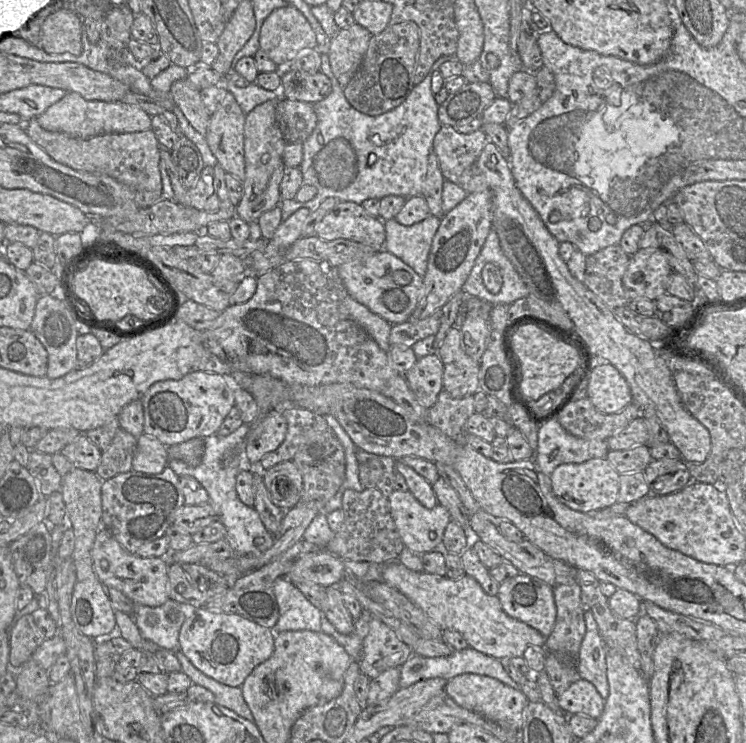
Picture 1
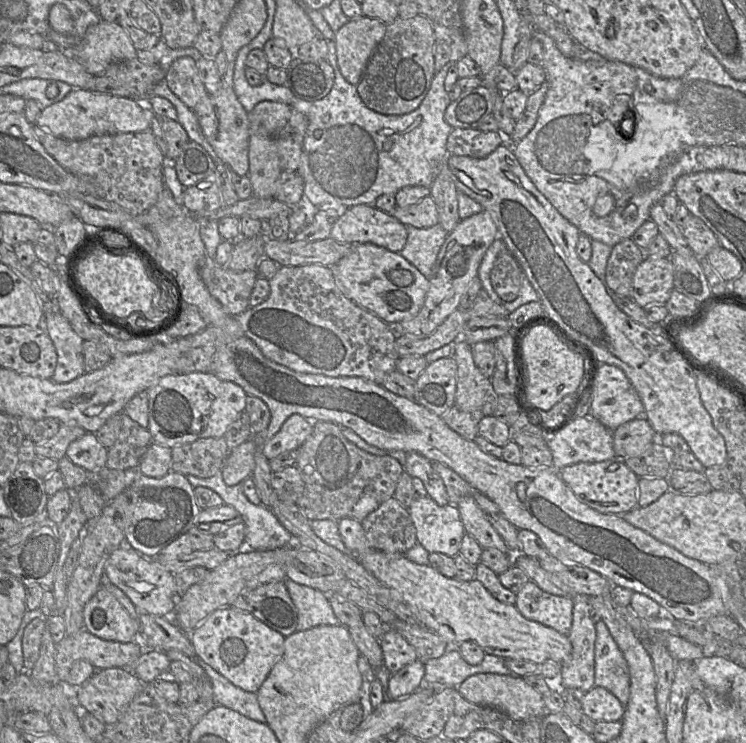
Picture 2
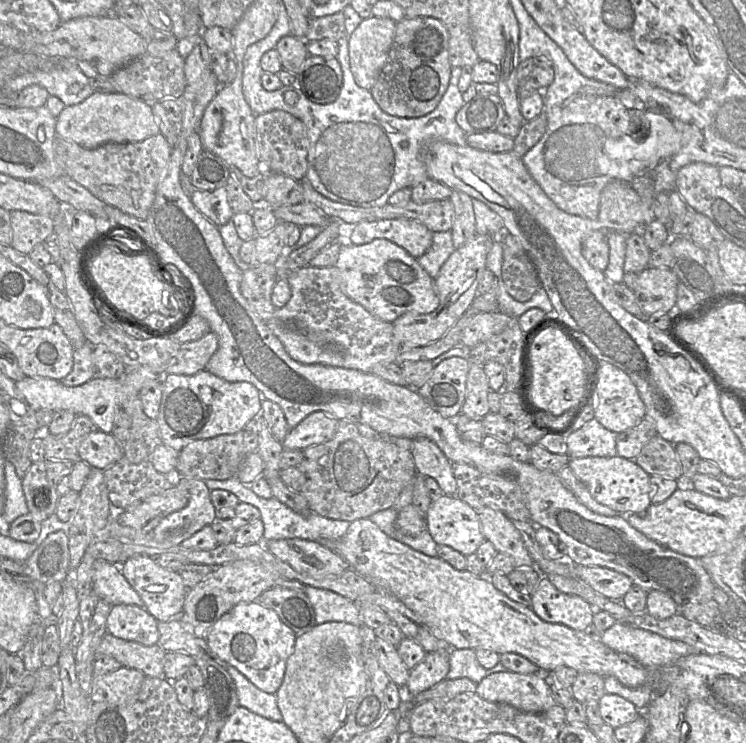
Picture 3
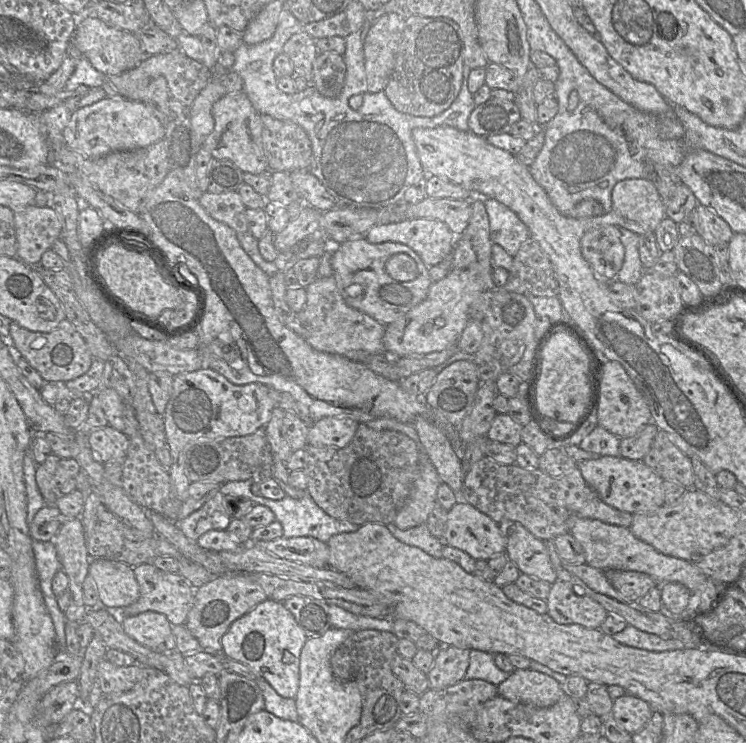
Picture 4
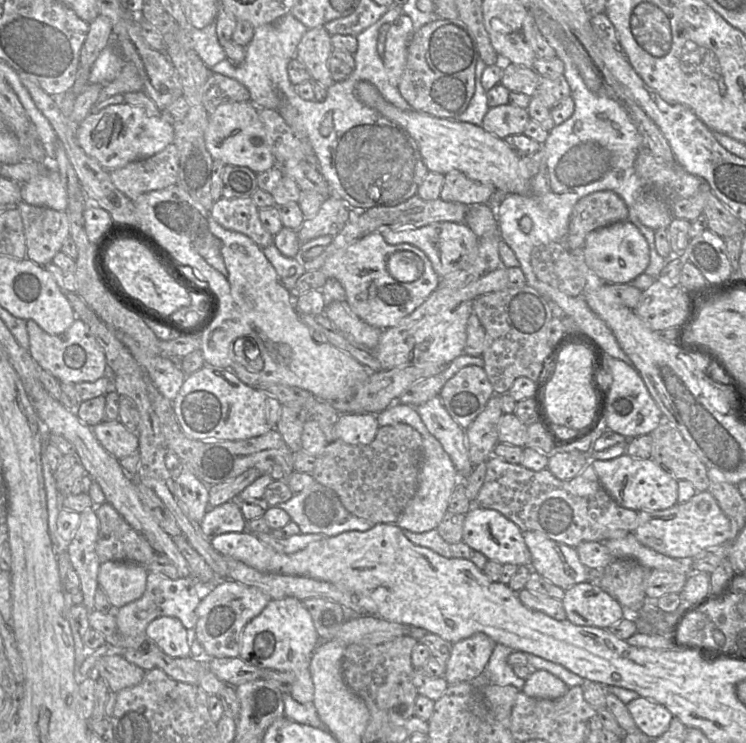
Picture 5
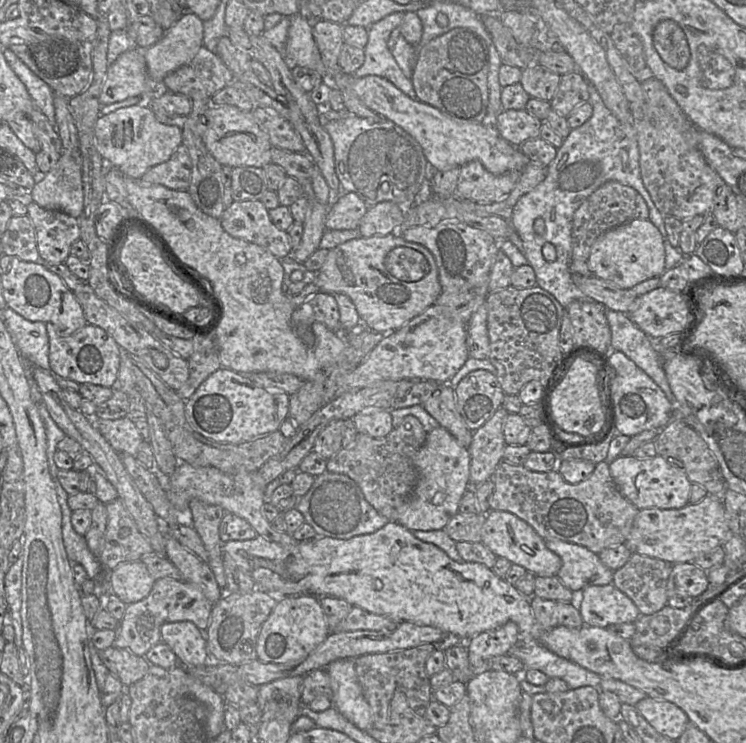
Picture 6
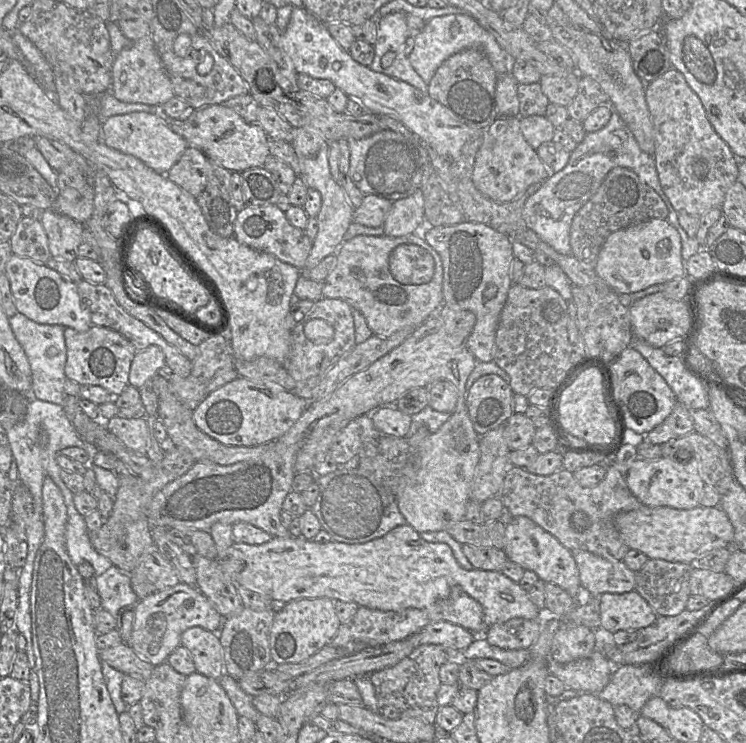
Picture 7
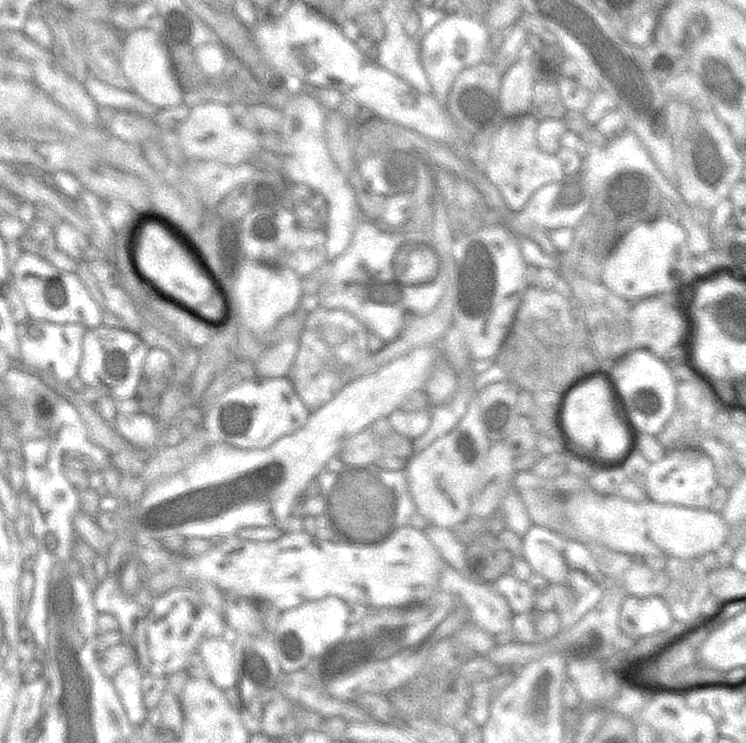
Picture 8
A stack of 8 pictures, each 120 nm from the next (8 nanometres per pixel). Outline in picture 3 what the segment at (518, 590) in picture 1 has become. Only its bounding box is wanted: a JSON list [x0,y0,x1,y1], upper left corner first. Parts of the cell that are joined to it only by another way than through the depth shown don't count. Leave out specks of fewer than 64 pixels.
[530,576,595,631]

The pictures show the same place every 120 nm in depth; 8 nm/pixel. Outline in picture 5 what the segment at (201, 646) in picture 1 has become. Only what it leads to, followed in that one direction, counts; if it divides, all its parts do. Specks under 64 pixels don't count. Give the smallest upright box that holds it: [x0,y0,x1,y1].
[239,597,320,703]

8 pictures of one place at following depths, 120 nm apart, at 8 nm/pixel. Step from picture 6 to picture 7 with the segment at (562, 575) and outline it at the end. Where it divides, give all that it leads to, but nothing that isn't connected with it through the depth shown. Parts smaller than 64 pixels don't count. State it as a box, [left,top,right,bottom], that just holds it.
[570,551,635,597]

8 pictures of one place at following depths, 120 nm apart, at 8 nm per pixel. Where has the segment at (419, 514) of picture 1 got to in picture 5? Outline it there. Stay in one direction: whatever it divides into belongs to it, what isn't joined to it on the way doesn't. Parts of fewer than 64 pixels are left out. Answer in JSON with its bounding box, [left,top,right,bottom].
[462,506,531,567]

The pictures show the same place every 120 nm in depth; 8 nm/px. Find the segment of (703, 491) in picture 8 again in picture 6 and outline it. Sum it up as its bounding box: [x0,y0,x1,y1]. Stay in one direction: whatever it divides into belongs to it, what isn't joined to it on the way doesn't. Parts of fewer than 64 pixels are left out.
[609,455,692,510]

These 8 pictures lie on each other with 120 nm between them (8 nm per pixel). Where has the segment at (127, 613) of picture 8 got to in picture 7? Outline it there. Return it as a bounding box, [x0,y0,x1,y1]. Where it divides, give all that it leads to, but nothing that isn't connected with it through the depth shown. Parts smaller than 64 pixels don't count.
[93,566,139,618]

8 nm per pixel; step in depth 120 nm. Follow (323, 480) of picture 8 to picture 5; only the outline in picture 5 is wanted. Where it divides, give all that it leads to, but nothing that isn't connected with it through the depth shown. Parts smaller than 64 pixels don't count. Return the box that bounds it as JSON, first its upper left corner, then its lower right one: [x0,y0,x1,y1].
[278,481,375,537]

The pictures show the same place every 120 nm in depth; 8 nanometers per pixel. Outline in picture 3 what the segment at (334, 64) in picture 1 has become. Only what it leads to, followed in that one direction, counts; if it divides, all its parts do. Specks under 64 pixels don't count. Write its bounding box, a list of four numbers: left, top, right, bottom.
[348,18,396,90]

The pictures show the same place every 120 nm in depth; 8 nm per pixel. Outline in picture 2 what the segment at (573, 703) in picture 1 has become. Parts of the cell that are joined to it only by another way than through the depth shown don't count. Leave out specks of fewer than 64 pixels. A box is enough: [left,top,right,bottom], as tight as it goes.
[581,686,625,722]

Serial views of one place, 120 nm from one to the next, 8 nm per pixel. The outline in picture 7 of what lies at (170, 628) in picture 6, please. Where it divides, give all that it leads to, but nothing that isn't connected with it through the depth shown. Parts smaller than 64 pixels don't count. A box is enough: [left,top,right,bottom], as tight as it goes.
[181,627,225,681]

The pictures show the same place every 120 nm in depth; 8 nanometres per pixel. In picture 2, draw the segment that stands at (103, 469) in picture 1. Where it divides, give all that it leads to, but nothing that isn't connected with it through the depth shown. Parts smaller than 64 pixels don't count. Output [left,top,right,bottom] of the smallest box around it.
[106,411,153,470]

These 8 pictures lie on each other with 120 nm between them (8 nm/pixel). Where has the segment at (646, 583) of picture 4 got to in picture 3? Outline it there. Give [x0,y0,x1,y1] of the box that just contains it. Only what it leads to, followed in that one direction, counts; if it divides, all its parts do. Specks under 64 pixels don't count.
[574,565,634,601]

